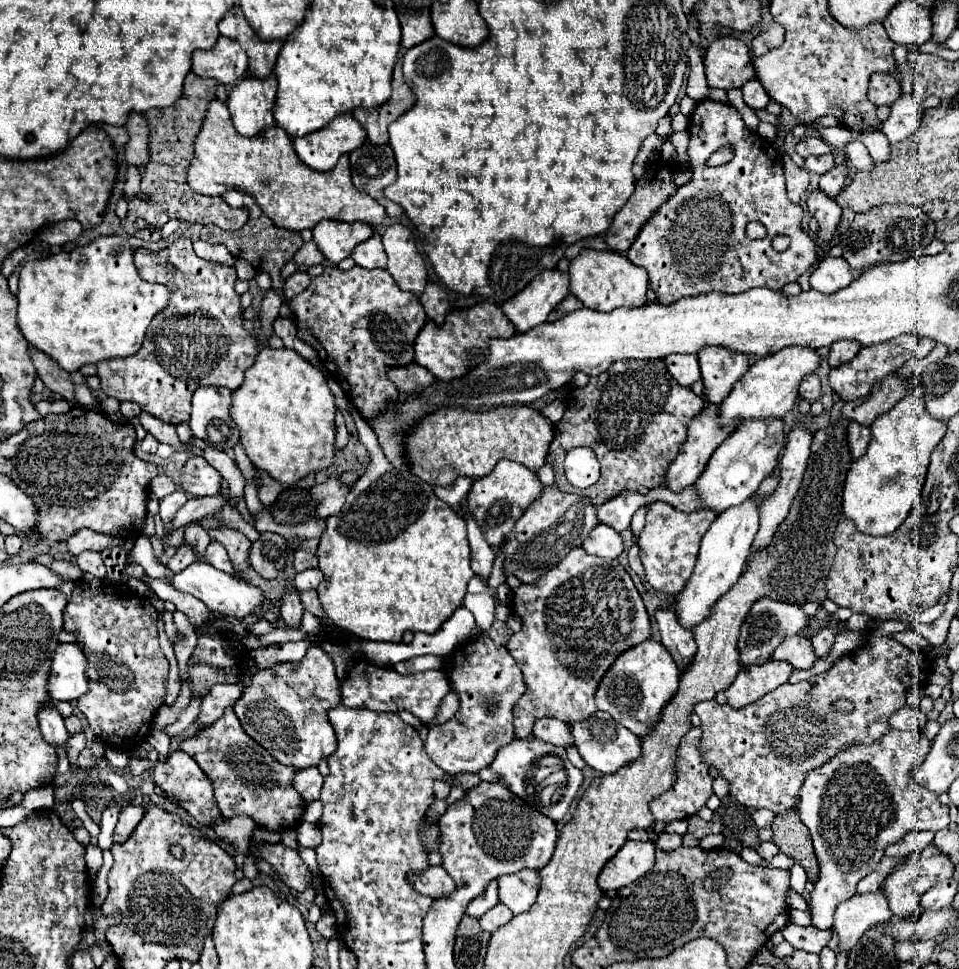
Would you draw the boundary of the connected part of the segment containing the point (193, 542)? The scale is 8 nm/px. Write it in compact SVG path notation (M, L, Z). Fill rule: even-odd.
M191 522L191 524L185 526L185 542L187 542L187 546L195 546L195 552L199 556L197 560L205 560L203 552L209 546L211 538L205 530L201 530L201 526L197 522Z

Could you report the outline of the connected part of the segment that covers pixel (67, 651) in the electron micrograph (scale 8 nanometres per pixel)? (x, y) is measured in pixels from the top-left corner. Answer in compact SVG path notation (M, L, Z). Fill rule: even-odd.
M59 644L47 678L47 694L51 702L73 702L89 688L85 676L87 658L79 644Z

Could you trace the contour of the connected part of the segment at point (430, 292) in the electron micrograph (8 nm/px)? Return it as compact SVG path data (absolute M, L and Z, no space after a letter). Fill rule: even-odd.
M427 284L425 292L419 296L423 310L427 314L427 318L431 322L435 322L437 326L443 324L447 312L449 312L449 302L447 302L447 294L437 286L437 284Z

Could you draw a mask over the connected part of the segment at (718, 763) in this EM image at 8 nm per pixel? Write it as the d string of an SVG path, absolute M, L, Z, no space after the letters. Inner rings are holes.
M871 636L869 644L869 650L859 650L851 656L845 656L827 672L799 684L783 684L775 692L769 692L769 696L763 696L763 700L749 704L739 712L735 712L729 704L719 706L715 700L699 702L695 706L695 714L701 718L703 730L701 756L711 768L717 768L719 774L729 782L731 796L735 796L739 804L747 808L767 808L775 814L795 808L799 800L799 790L809 770L829 762L837 752L847 746L873 744L889 730L889 716L905 706L905 680L913 668L921 670L925 666L925 654L911 650L889 636ZM839 698L851 700L855 704L855 710L851 714L835 712L831 704Z

